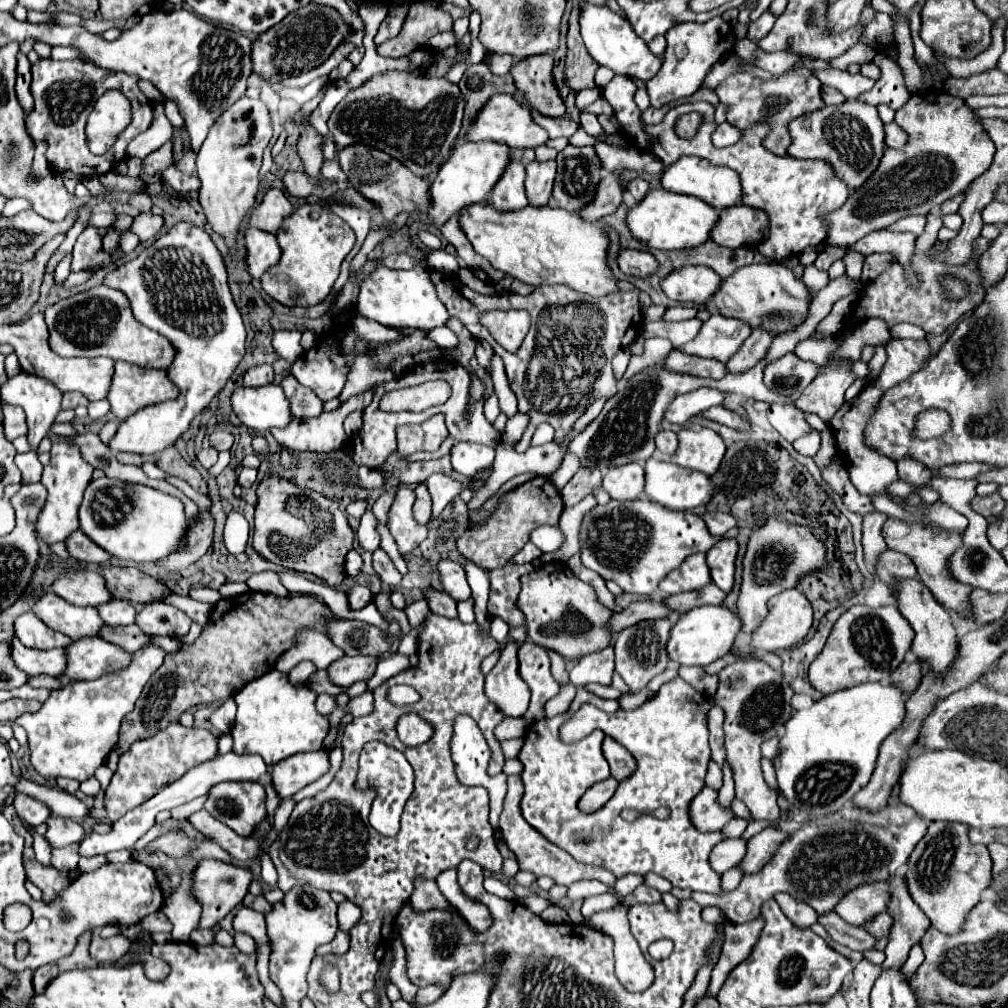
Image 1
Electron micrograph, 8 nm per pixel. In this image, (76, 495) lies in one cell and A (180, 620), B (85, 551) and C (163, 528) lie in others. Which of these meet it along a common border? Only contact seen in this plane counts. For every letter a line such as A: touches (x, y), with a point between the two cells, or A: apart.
A: apart
B: touches (70, 533)
C: touches (80, 503)

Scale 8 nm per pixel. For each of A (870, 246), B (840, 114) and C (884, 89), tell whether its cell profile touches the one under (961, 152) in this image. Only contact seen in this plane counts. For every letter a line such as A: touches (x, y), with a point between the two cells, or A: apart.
A: touches (867, 234)
B: touches (873, 174)
C: touches (904, 104)

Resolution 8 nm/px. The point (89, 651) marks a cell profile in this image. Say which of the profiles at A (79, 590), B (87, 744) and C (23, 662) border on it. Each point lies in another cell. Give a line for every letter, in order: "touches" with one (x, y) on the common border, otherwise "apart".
A: apart
B: touches (106, 672)
C: touches (65, 662)

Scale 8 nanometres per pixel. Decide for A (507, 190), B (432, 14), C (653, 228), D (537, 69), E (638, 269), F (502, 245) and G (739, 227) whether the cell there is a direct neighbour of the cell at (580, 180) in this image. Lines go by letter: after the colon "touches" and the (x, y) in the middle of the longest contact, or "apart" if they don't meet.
A: apart
B: apart
C: apart
D: apart
E: apart
F: touches (561, 208)
G: apart

